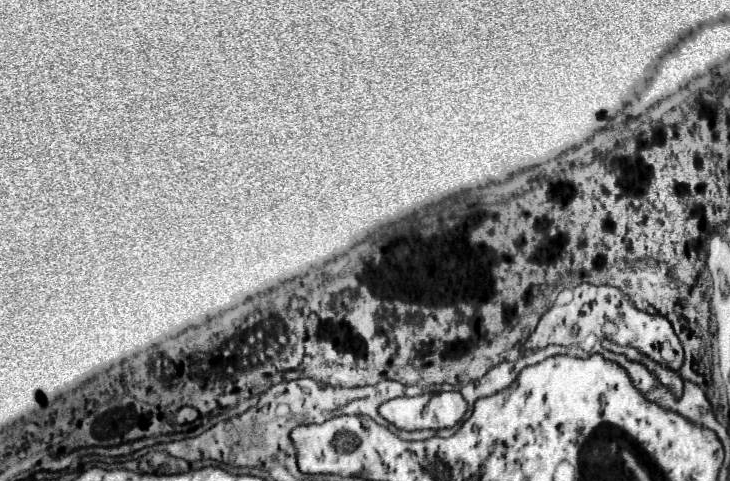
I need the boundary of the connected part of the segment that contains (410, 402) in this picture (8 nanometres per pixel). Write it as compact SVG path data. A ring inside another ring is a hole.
M459 392L421 394L415 398L401 396L379 406L379 414L401 430L441 430L455 426L467 410Z

